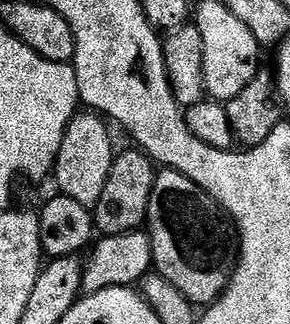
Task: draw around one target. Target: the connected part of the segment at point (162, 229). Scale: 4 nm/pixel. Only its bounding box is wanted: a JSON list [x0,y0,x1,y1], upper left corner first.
[146,171,238,306]

